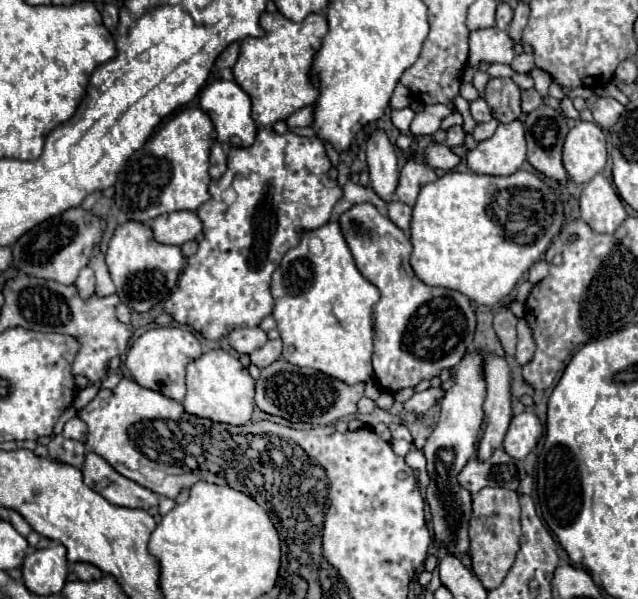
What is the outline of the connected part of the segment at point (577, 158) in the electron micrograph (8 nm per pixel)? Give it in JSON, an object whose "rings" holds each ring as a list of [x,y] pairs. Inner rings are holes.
{"rings":[[[578,122],[566,136],[562,164],[576,184],[590,182],[606,166],[606,138],[594,122]]]}

